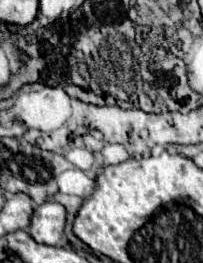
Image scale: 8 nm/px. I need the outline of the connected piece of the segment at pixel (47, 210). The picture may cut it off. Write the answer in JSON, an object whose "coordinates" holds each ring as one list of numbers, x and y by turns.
{"coordinates":[[44,202,40,206,34,206,28,234,40,244,58,246,64,240,62,236,64,224,66,224,64,206,58,202]]}

